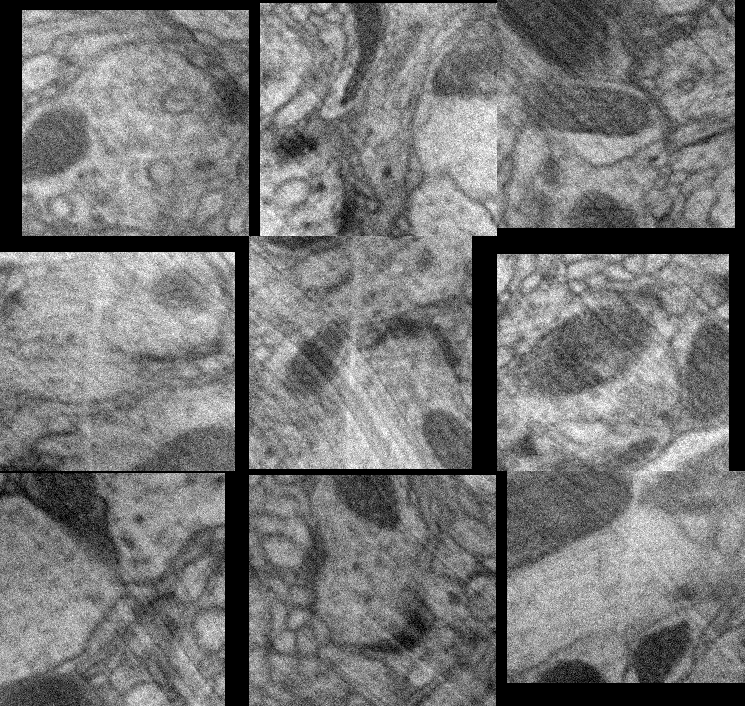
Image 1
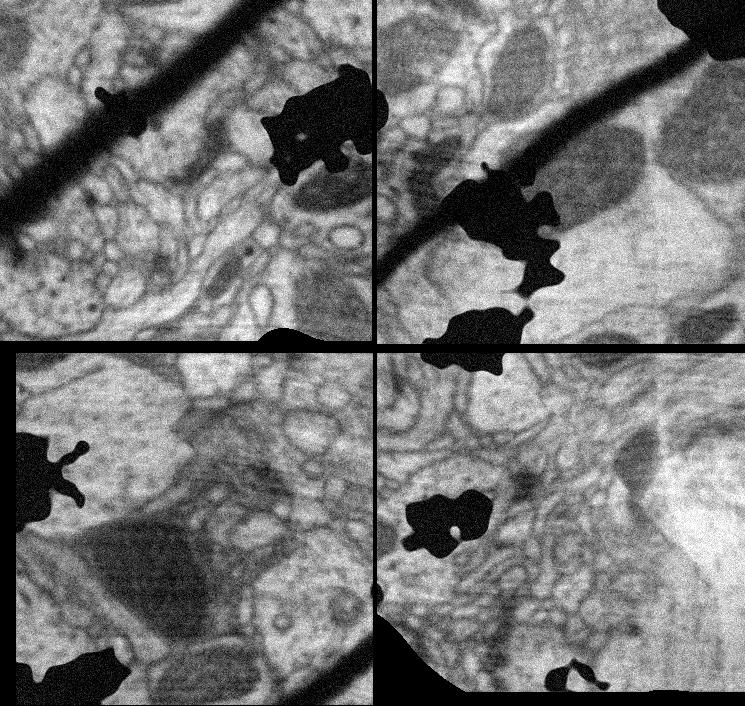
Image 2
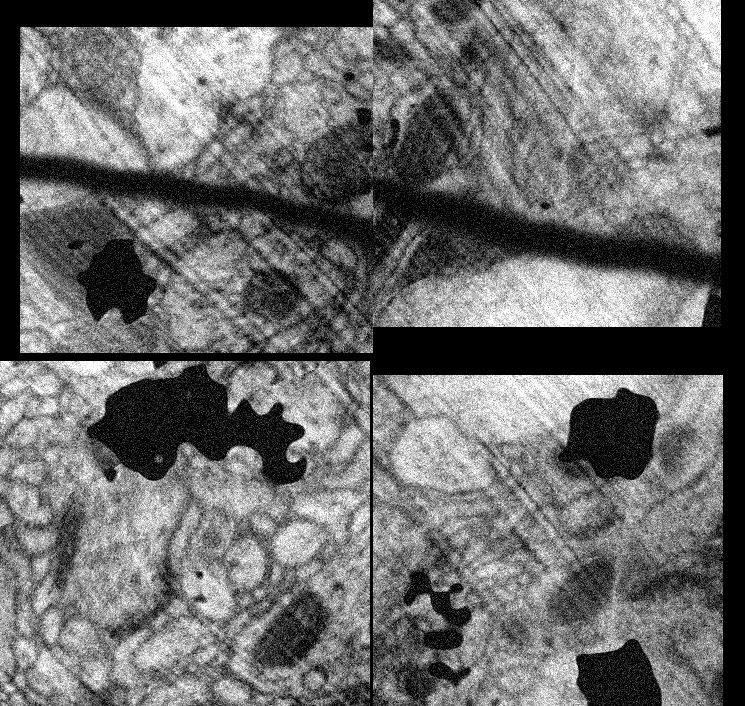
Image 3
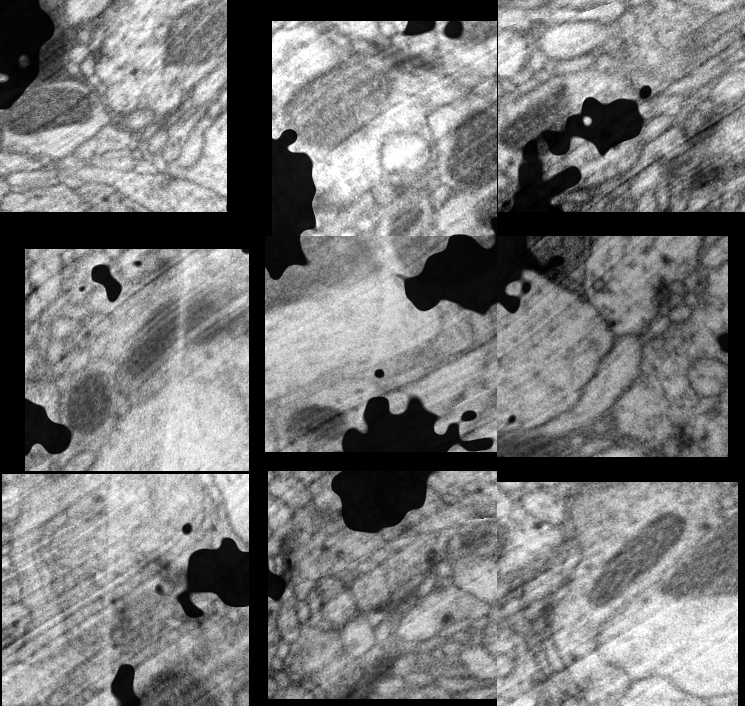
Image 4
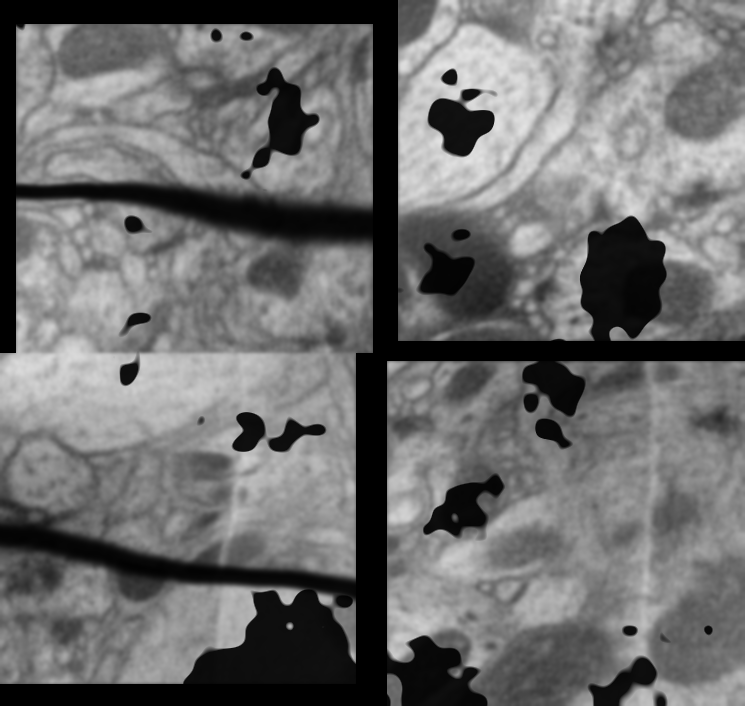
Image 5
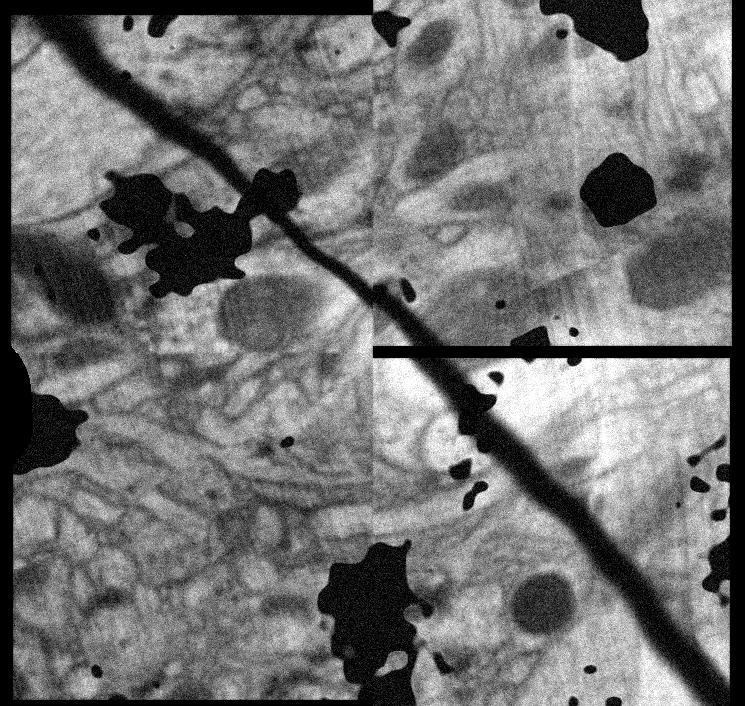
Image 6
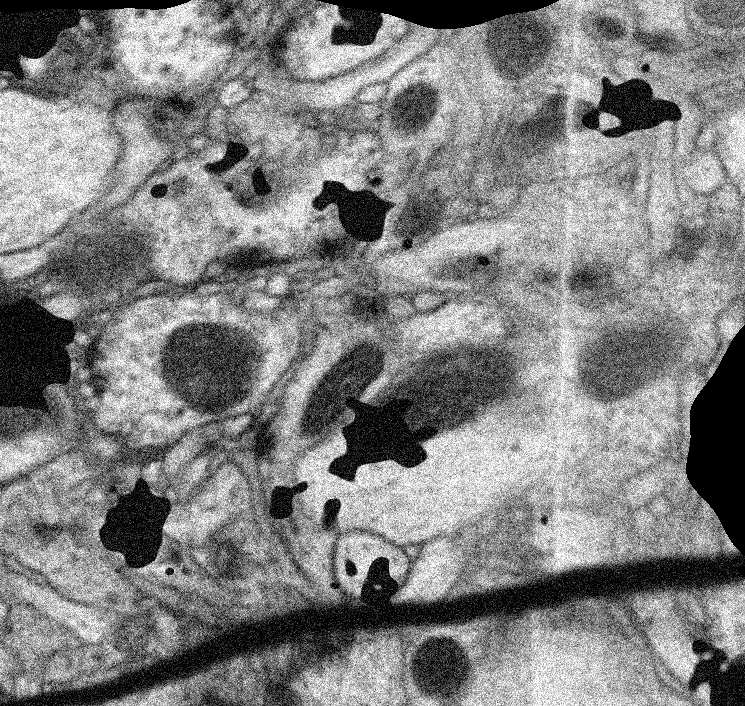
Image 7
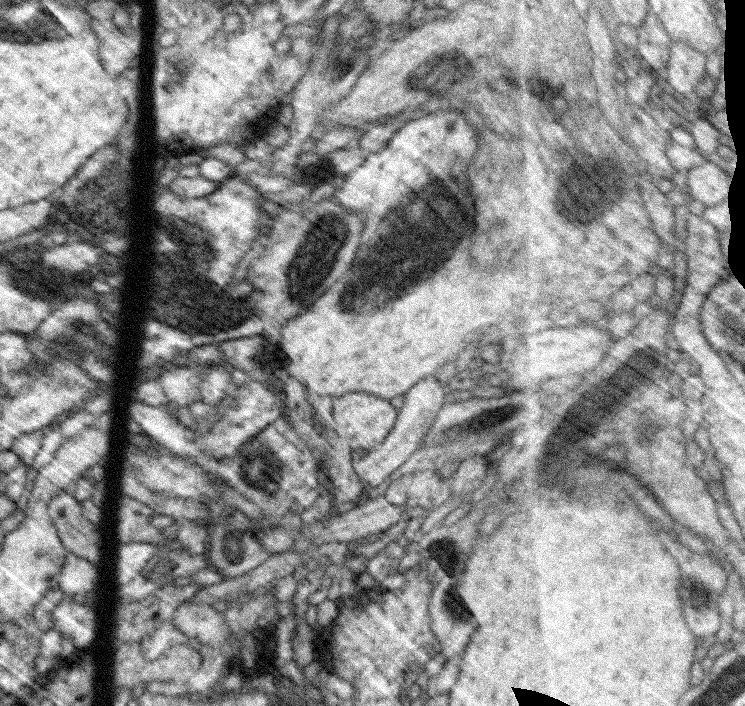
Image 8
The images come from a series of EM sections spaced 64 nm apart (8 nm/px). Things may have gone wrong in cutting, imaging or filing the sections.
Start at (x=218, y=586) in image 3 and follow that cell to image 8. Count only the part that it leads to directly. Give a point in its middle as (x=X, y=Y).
(x=199, y=622)

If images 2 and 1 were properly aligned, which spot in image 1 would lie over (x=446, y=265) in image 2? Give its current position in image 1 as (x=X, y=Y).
(x=409, y=127)

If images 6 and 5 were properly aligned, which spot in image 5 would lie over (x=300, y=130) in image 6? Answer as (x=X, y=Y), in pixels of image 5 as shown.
(x=691, y=54)

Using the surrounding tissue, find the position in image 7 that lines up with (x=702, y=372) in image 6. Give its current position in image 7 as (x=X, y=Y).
(x=648, y=474)

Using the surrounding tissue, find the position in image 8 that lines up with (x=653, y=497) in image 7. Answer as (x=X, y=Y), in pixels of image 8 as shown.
(x=635, y=306)

